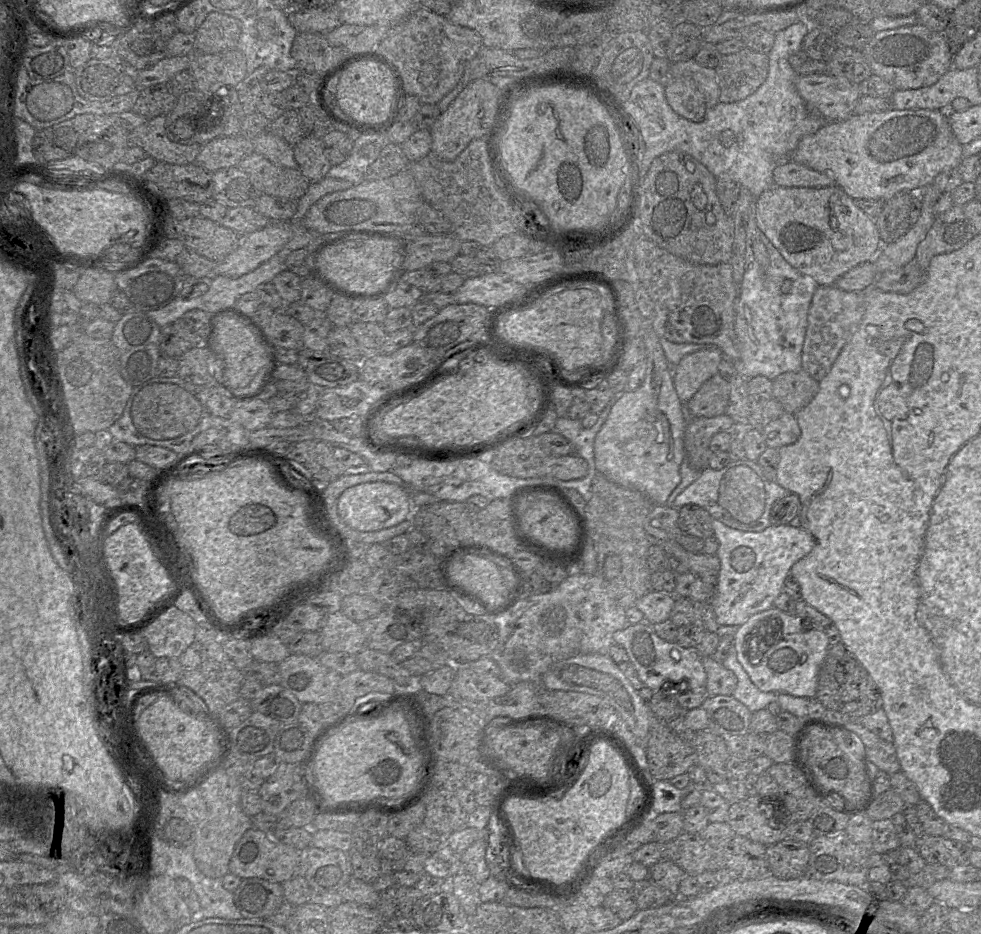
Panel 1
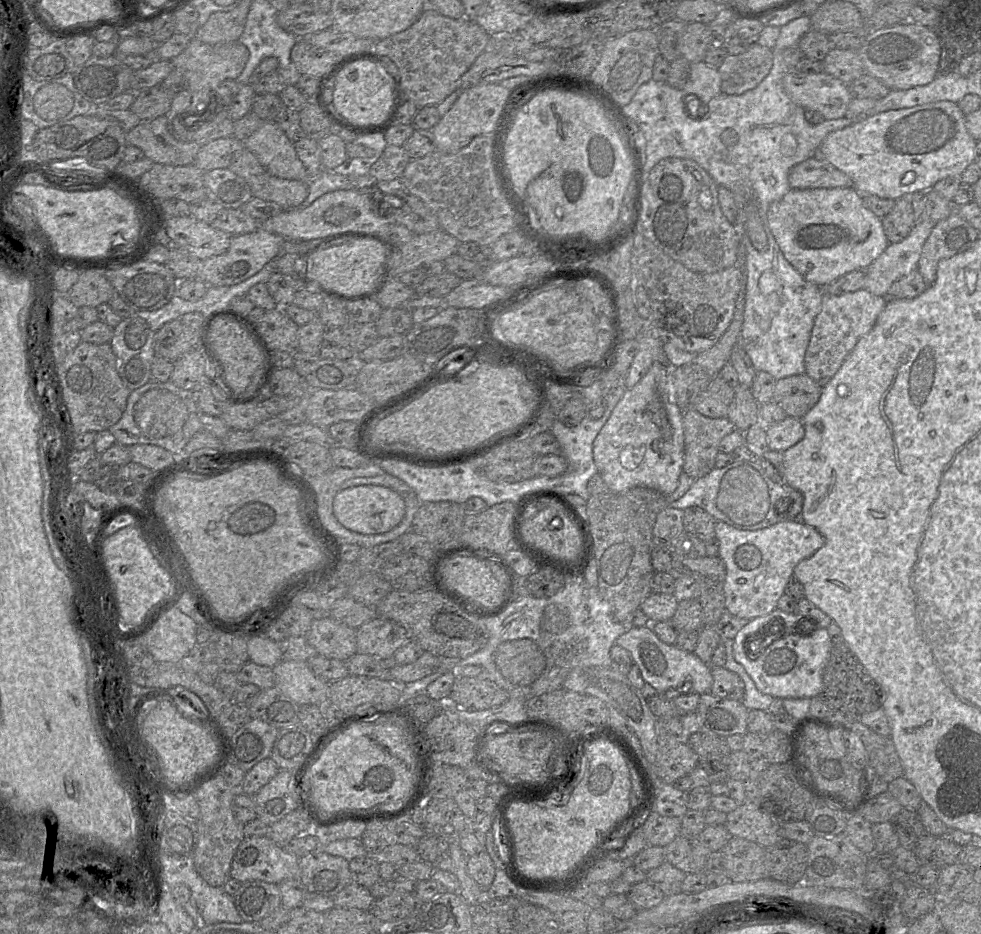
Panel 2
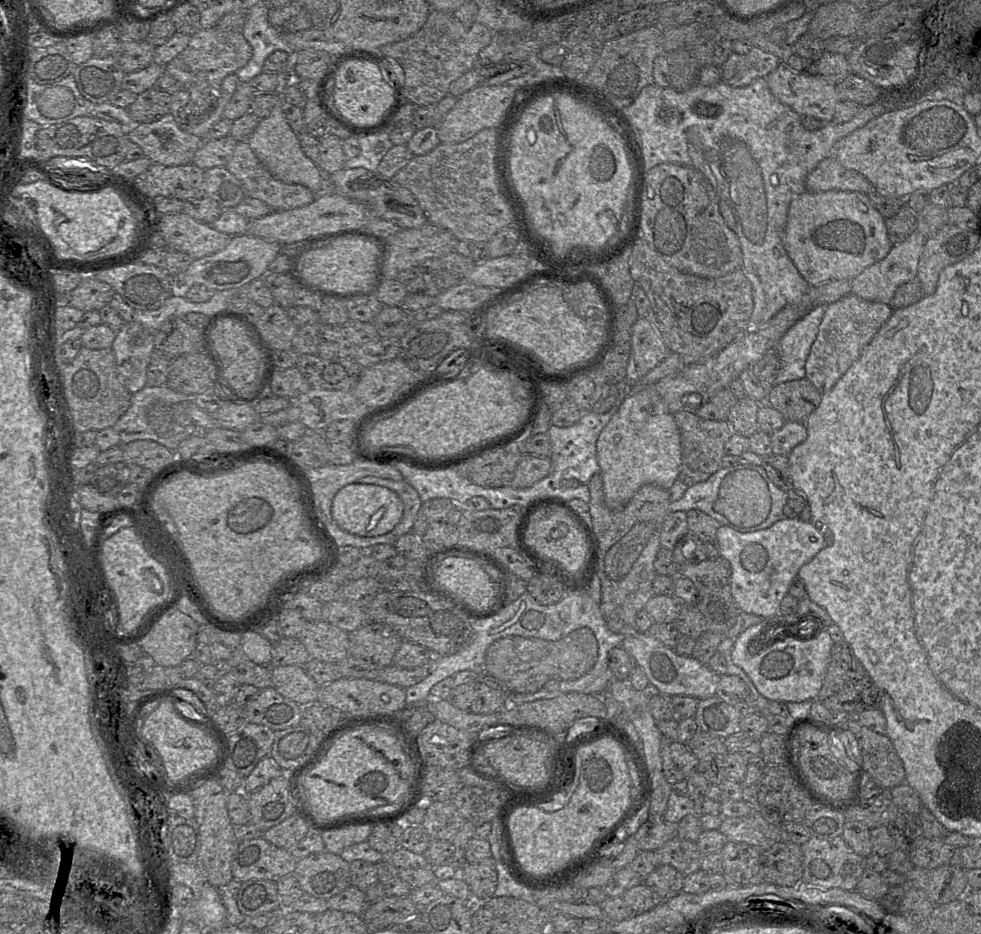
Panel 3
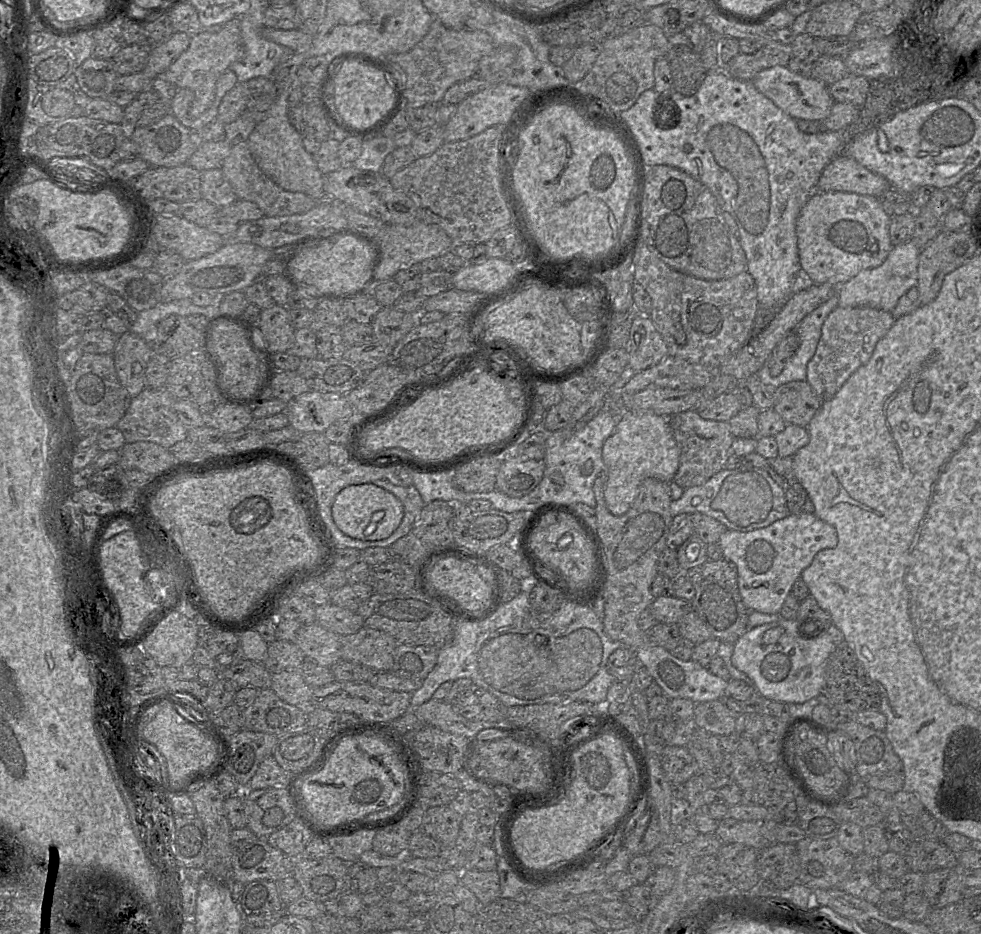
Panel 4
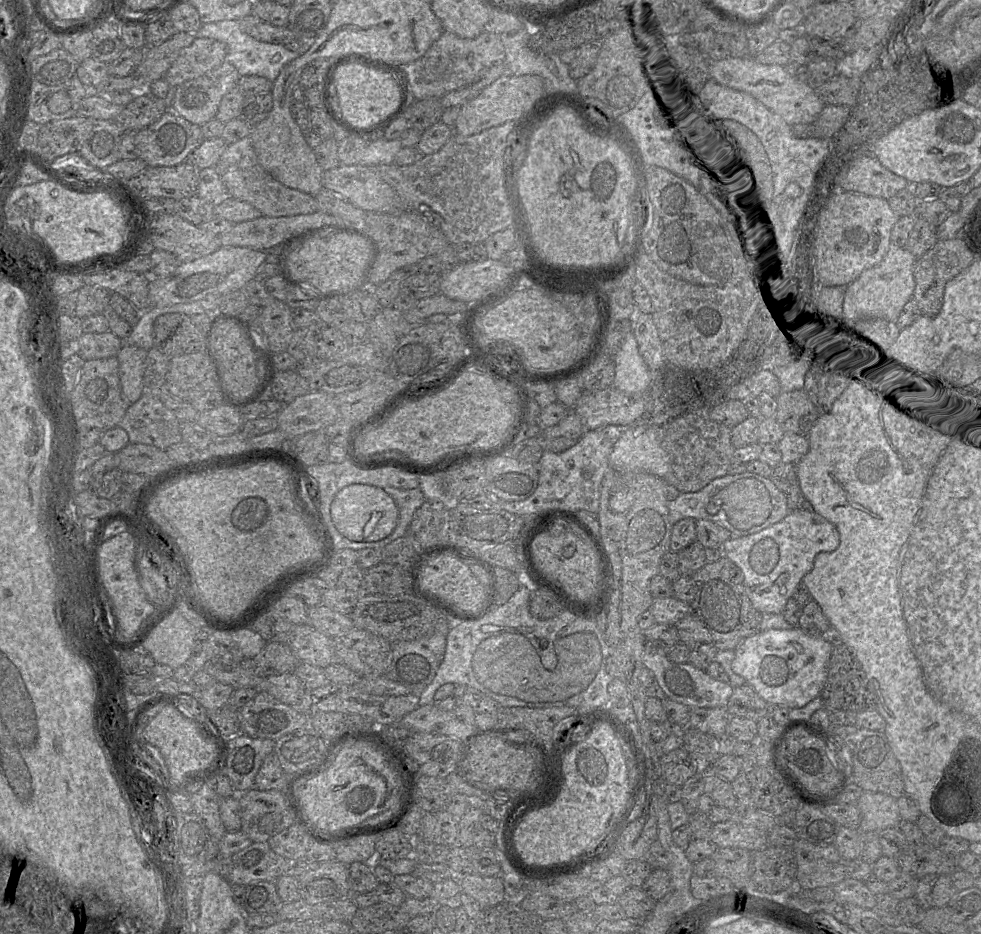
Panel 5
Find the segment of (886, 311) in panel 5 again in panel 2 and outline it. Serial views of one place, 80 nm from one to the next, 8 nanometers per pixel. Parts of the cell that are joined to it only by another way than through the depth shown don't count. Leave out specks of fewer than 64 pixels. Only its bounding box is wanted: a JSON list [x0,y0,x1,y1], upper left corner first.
[863,219,933,298]

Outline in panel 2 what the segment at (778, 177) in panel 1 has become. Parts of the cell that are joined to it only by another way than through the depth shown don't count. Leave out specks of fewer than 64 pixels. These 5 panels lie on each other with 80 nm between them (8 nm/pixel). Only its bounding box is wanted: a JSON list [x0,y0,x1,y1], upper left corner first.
[788,158,853,189]

